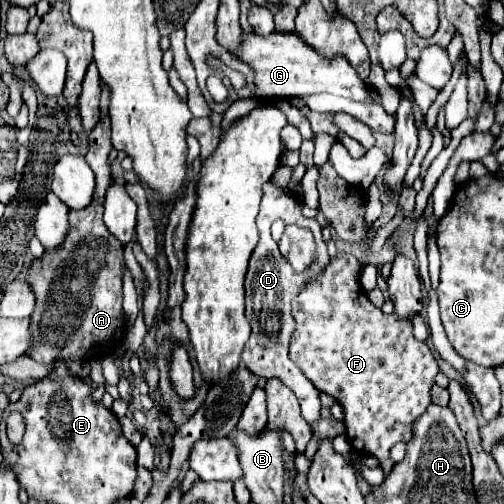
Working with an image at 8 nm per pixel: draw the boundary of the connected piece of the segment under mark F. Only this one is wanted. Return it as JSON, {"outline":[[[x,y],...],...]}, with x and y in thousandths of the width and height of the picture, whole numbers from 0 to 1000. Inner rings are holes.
{"outline":[[[673,500],[665,512],[657,512],[649,536],[597,575],[577,611],[589,651],[581,659],[573,706],[637,778],[661,786],[677,802],[696,889],[708,901],[736,901],[752,909],[768,944],[780,929],[772,893],[788,877],[812,877],[812,869],[819,869],[819,837],[855,802],[851,778],[863,762],[871,730],[847,679],[819,671],[815,639],[796,639],[788,623],[764,623],[724,587],[712,563],[712,536],[716,524],[704,508]]]}

